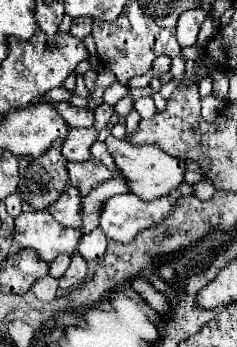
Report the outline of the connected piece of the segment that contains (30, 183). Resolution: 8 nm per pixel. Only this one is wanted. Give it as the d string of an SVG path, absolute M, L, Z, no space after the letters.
M55 139L41 157L19 159L19 195L37 211L47 209L57 199L57 193L67 187L67 161L61 155L61 145L63 139Z

